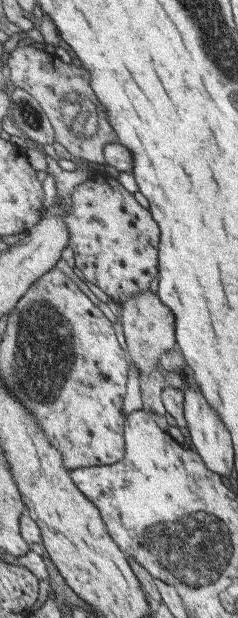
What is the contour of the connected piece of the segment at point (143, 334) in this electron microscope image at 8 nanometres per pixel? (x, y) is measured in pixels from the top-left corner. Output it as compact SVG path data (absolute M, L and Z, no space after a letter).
M149 289L139 291L139 294L123 301L120 306L121 318L118 326L122 331L131 364L143 375L147 375L153 369L158 370L163 354L169 352L169 348L173 346L173 313L158 299L155 292Z

